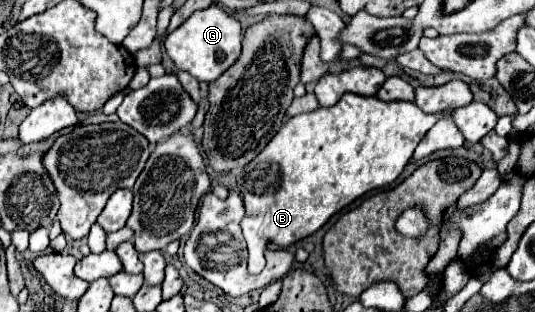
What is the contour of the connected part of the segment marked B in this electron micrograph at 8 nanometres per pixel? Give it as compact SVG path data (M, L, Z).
M344 93L340 101L332 107L318 107L316 111L290 117L272 137L272 141L264 147L264 151L238 173L238 187L246 207L242 231L250 253L248 271L256 275L264 269L264 249L268 243L286 247L298 239L304 239L318 231L334 213L350 205L354 199L362 197L372 189L382 189L390 185L406 167L414 147L420 143L424 133L444 117L452 117L456 127L462 131L466 143L478 143L484 133L494 129L494 123L498 119L498 115L490 107L478 101L440 113L424 113L410 101L386 103L378 97L364 97L356 93Z

